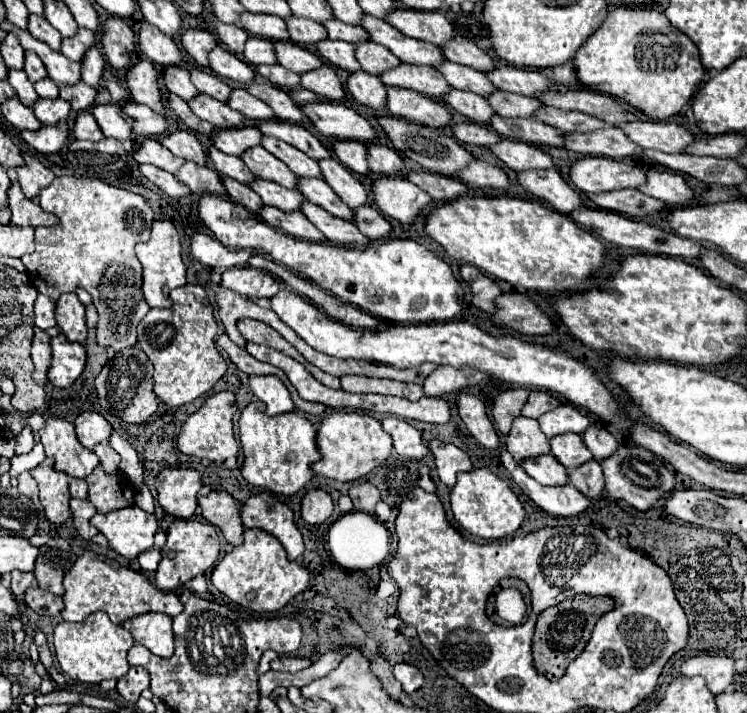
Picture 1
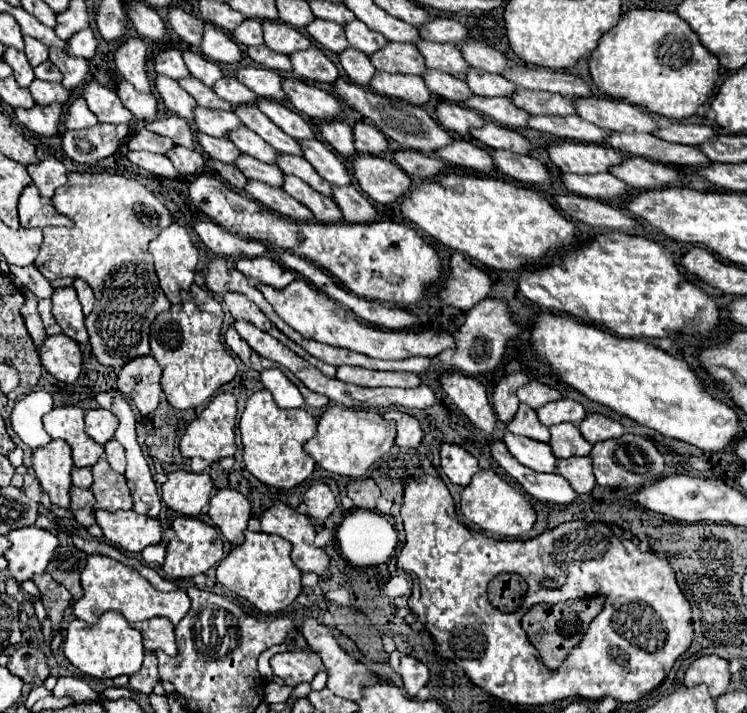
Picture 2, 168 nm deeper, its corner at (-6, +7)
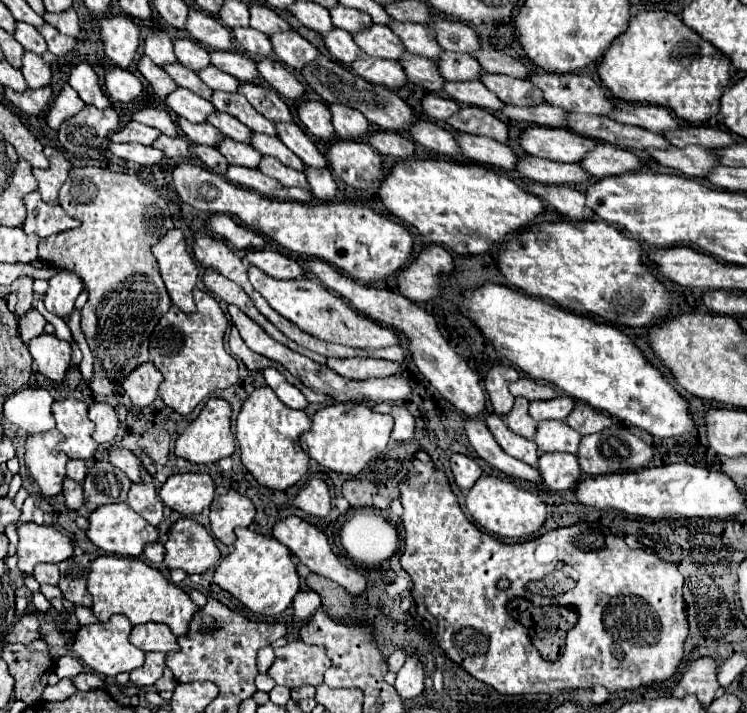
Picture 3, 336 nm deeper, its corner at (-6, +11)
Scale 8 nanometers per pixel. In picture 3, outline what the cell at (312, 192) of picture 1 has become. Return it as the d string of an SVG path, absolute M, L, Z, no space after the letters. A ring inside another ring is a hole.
M251 132L251 140L249 144L261 152L261 154L267 154L267 156L273 156L277 160L281 160L285 166L289 168L295 168L299 172L303 172L305 164L299 160L299 156L295 156L289 148L285 148L283 142L279 142L277 136L267 136L267 134L257 134L257 132Z

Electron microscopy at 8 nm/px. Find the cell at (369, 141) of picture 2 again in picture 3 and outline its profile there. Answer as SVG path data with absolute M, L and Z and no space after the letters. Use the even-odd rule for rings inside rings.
M331 104L331 122L339 138L343 140L355 140L363 138L369 132L369 122L361 116L359 110L347 108L343 104Z

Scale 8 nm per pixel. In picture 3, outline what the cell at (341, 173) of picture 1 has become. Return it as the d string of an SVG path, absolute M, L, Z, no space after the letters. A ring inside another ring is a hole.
M275 122L275 130L279 140L293 152L297 154L307 166L313 168L327 168L325 156L315 148L313 140L293 122Z

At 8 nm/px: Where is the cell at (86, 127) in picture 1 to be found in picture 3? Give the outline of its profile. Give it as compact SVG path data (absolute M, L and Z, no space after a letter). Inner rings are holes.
M63 84L61 92L57 94L57 98L53 100L51 108L49 108L47 114L45 114L45 122L47 122L51 128L57 130L63 120L67 120L67 118L73 116L75 112L79 112L83 106L85 106L85 104L83 104L83 100L79 100L77 92L75 92L69 84Z

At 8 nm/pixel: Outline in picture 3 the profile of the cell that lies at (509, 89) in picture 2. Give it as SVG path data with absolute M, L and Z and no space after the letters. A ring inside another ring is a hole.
M441 52L437 62L439 74L445 80L459 82L459 80L477 80L481 74L481 66L475 62L471 54L457 54L457 52Z

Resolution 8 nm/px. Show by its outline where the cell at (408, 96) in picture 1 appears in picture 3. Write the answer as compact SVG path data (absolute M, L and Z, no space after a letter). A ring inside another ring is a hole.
M361 54L355 64L351 64L351 70L365 78L371 84L381 84L387 88L401 88L407 82L405 70L395 60L383 60L373 58L367 54Z

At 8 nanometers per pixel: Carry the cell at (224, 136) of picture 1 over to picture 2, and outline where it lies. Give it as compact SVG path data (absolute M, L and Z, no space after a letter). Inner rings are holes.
M201 106L195 108L195 122L197 122L199 132L215 136L215 138L229 138L233 130L243 126L243 122L235 116L235 112L207 110Z

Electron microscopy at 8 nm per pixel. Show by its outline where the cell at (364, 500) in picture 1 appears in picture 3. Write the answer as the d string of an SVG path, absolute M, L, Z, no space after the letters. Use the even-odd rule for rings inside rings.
M351 478L343 482L343 496L351 504L351 508L369 508L373 504L373 496L377 494L377 488L367 478Z

